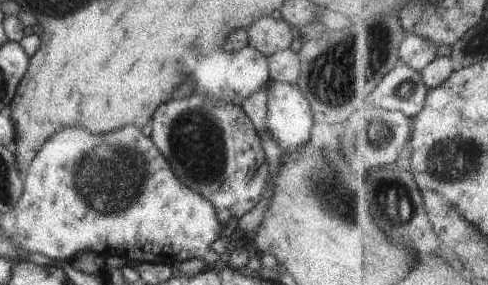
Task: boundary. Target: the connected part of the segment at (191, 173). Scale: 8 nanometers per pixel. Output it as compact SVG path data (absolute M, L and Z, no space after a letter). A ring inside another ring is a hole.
M193 92L183 99L169 99L159 105L151 117L149 138L166 159L172 173L183 187L202 195L216 209L217 219L224 227L231 217L239 219L262 197L268 179L268 163L258 133L241 106L220 102Z

